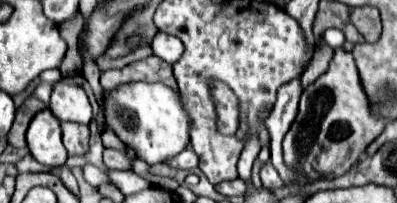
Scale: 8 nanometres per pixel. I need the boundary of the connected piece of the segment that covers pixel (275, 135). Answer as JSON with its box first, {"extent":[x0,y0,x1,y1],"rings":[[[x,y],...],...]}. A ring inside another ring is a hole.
{"extent":[266,77,310,185],"rings":[[[296,77],[296,81],[288,81],[288,85],[282,85],[280,93],[276,95],[276,105],[274,105],[274,109],[272,109],[272,113],[268,115],[268,121],[266,121],[268,133],[270,133],[270,151],[272,151],[270,161],[276,167],[276,171],[280,173],[280,177],[286,185],[306,185],[306,183],[310,183],[308,177],[296,175],[282,161],[282,137],[286,135],[288,127],[292,125],[292,121],[298,113],[300,95],[302,95],[300,77]]]}

